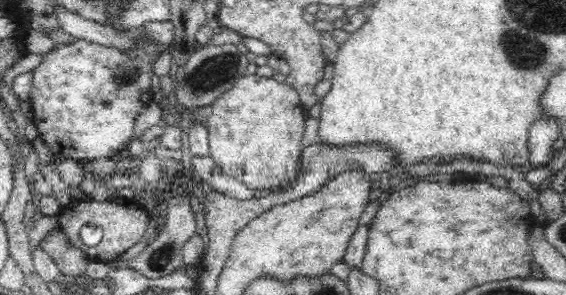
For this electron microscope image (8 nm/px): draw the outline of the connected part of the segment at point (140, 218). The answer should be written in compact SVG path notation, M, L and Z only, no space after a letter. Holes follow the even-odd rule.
M114 197L104 201L86 199L77 202L71 201L56 210L58 228L68 237L70 244L88 255L91 262L106 263L118 259L127 249L131 249L135 243L145 235L147 223L149 223L148 210L133 199ZM86 223L97 223L103 229L103 236L96 246L87 246L79 238L79 230Z

